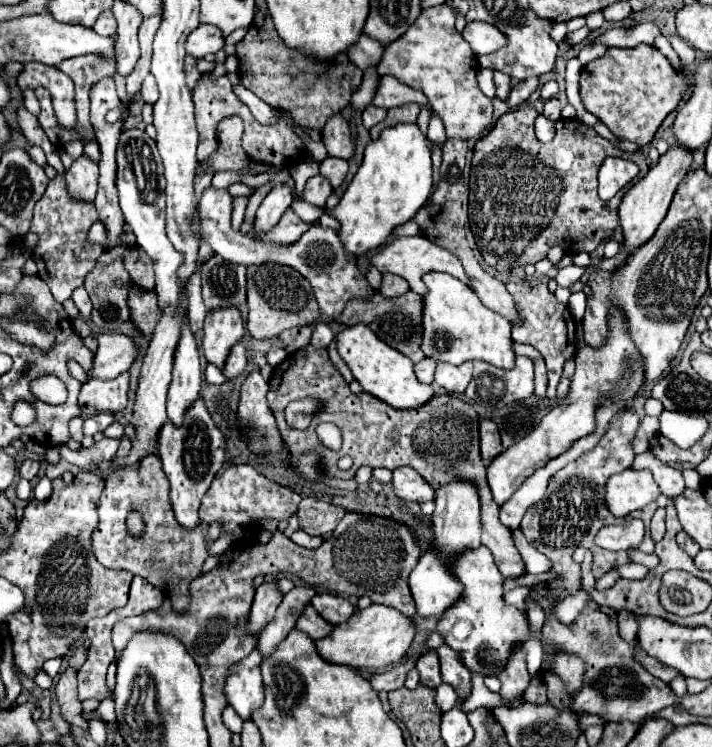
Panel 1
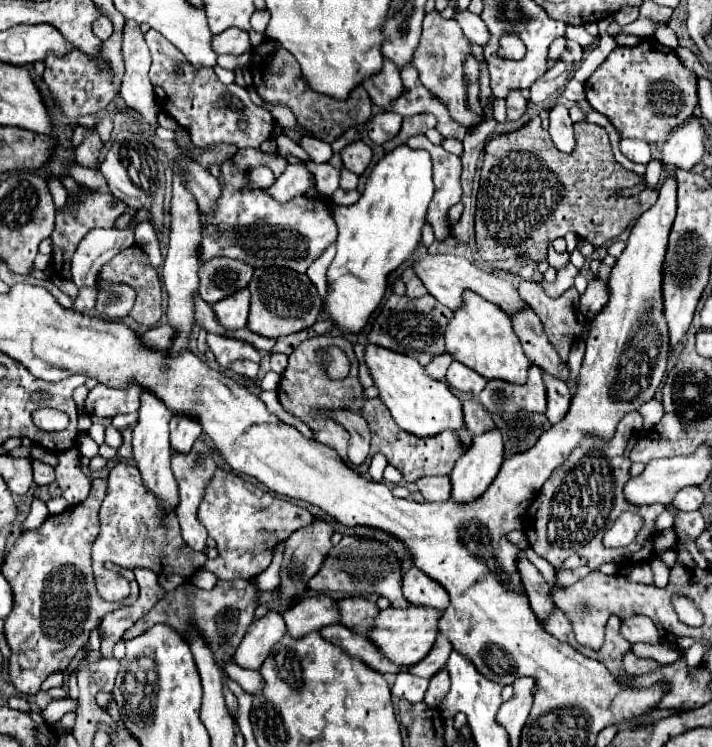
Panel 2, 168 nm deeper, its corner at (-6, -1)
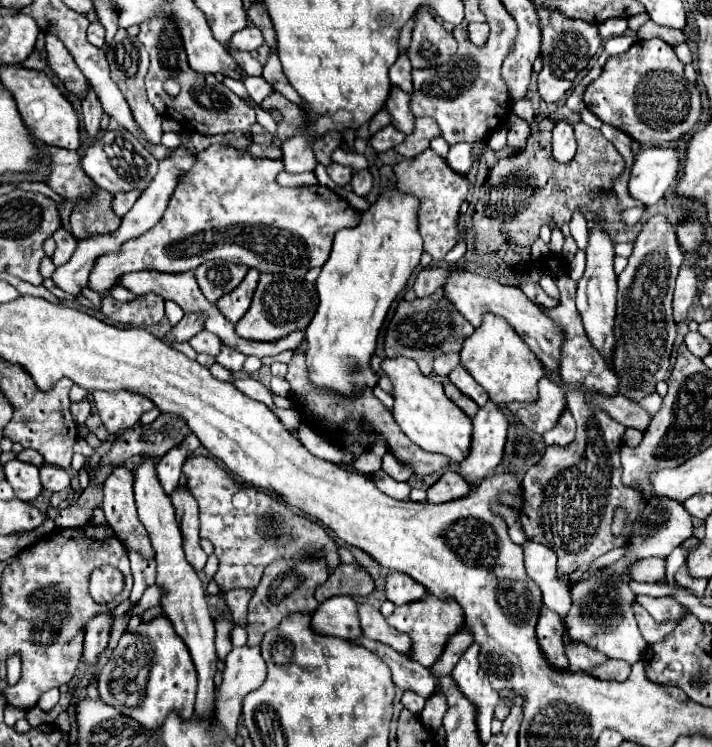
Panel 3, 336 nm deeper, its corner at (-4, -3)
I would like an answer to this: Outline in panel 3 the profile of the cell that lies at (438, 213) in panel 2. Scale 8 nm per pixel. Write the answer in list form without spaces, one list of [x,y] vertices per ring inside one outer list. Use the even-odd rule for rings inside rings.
[[[426,149],[424,153],[420,153],[420,157],[414,157],[410,161],[404,159],[402,163],[394,165],[394,175],[396,175],[396,189],[400,193],[414,195],[420,201],[418,229],[424,239],[424,251],[430,253],[434,261],[442,261],[444,255],[462,237],[458,229],[458,219],[460,219],[460,205],[464,203],[468,187],[470,187],[468,179],[452,171],[448,163],[440,155],[436,155],[432,149]]]

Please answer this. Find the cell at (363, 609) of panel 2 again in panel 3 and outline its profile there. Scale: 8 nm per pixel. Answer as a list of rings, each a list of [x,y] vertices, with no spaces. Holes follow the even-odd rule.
[[[360,603],[358,613],[360,613],[360,621],[362,621],[362,631],[368,639],[376,639],[376,641],[392,647],[400,655],[410,657],[412,639],[408,635],[396,631],[394,627],[390,627],[376,607],[372,607],[368,603]]]

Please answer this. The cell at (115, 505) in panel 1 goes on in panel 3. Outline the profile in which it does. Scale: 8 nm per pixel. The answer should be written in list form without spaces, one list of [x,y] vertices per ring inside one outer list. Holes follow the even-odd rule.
[[[116,467],[104,481],[102,511],[124,547],[136,547],[136,551],[140,551],[142,555],[154,557],[148,533],[144,531],[144,525],[140,523],[136,513],[132,485],[132,471],[128,471],[126,467]]]

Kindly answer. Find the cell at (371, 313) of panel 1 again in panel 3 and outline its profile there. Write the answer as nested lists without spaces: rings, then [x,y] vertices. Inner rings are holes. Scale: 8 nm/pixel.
[[[438,289],[428,297],[398,303],[396,313],[386,329],[384,351],[388,357],[414,359],[420,371],[424,375],[430,375],[434,359],[444,353],[458,353],[462,349],[464,339],[468,339],[472,333],[474,333],[474,327],[464,319],[462,313],[454,309],[452,303],[448,303],[444,289]]]

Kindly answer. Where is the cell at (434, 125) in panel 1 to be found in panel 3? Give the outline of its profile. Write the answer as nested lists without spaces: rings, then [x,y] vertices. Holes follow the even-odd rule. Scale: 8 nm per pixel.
[[[468,143],[452,145],[446,161],[456,173],[466,175],[472,169],[472,145],[468,145]]]

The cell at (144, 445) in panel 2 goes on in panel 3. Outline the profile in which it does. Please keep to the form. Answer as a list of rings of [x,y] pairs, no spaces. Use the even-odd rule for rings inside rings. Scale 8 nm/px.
[[[146,457],[142,459],[142,465],[136,471],[134,479],[134,495],[136,495],[136,505],[138,505],[138,517],[142,525],[148,531],[150,543],[154,547],[154,559],[158,563],[158,577],[156,585],[162,589],[162,599],[160,607],[164,615],[172,621],[176,633],[182,637],[186,643],[192,661],[198,671],[198,695],[196,695],[196,713],[200,717],[208,715],[212,709],[212,699],[214,699],[214,673],[216,673],[216,649],[214,649],[214,619],[210,615],[208,603],[206,603],[206,593],[204,587],[192,569],[192,565],[184,557],[182,549],[182,539],[180,539],[180,529],[176,523],[176,511],[170,503],[170,497],[160,491],[160,483],[156,483],[156,459]]]

